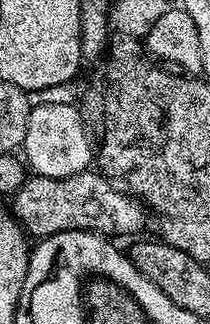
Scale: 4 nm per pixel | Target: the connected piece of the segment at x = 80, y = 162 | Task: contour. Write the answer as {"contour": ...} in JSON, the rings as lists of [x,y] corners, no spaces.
{"contour":[[[46,104],[33,107],[30,121],[26,121],[22,155],[27,166],[42,177],[74,177],[89,170],[94,163],[94,139],[82,121],[79,106]]]}

